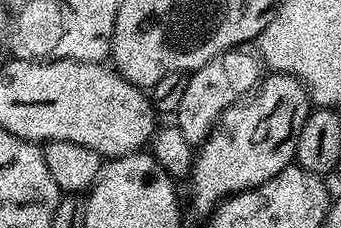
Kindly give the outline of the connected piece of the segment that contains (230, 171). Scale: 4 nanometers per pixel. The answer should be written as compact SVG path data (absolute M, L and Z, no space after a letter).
M270 72L260 82L256 92L238 101L217 120L217 124L209 132L209 138L201 142L196 150L191 172L194 207L212 211L225 198L234 197L237 193L259 187L263 183L275 179L275 175L279 175L279 171L294 164L299 143L299 131L303 131L303 123L310 111L309 92L305 90L302 81L286 73Z

